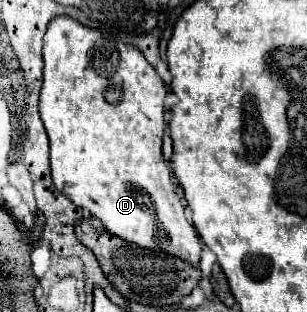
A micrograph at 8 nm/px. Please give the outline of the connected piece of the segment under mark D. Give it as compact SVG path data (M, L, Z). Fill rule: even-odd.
M56 16L44 36L42 46L44 78L40 90L40 118L50 138L50 168L54 186L64 192L78 208L88 210L104 228L118 238L140 248L160 250L178 256L190 264L200 262L202 242L184 214L184 204L176 194L178 186L170 168L162 160L164 136L164 96L166 86L144 58L144 54L126 42L118 42L100 30L82 26L70 16Z

